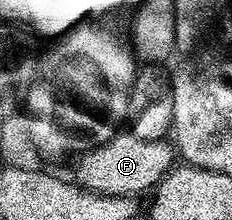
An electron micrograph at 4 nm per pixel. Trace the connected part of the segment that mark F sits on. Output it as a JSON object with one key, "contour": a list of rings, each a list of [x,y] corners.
{"contour":[[[125,130],[117,133],[107,143],[82,153],[76,161],[78,164],[74,179],[80,187],[102,196],[136,197],[160,184],[162,178],[172,171],[176,158],[176,149],[170,141],[141,139]]]}

